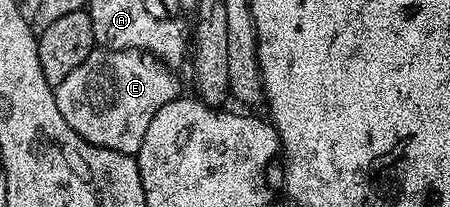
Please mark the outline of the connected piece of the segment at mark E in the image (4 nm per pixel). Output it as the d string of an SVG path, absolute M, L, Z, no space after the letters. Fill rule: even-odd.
M96 46L65 82L54 85L57 110L90 144L135 156L141 142L145 142L145 130L149 130L153 114L181 95L179 80L171 72L149 52Z

